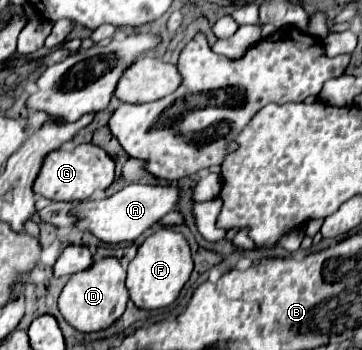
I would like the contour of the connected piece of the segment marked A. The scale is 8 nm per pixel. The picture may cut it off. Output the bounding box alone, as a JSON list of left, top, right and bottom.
[71,185,177,243]

